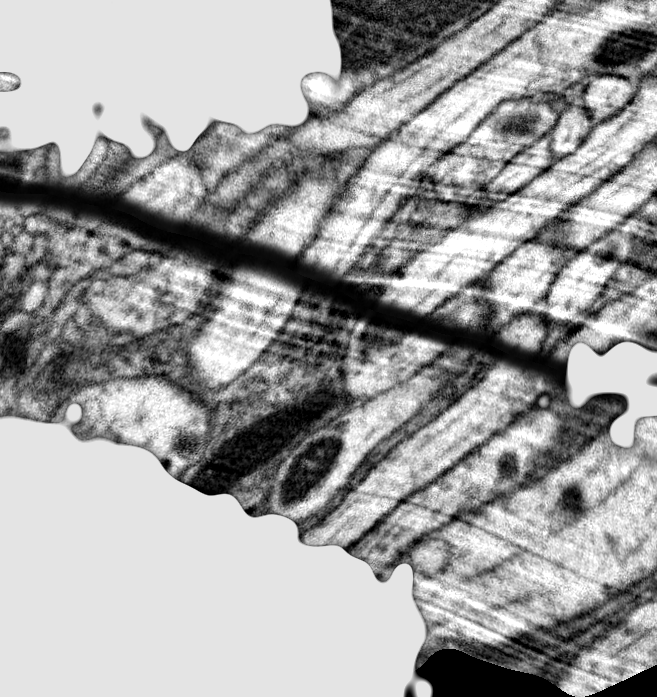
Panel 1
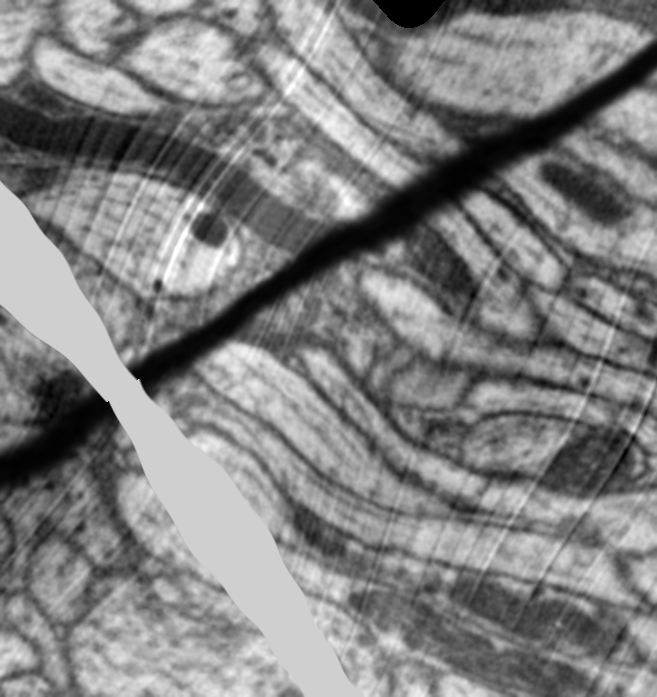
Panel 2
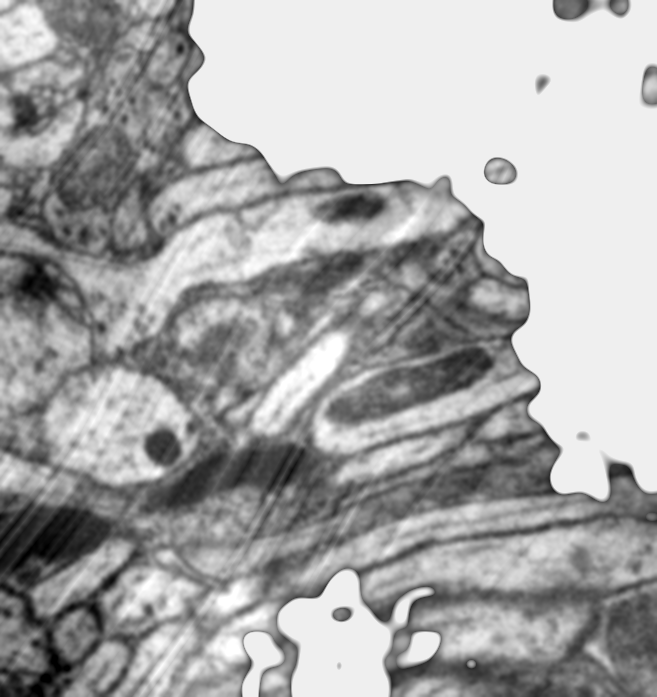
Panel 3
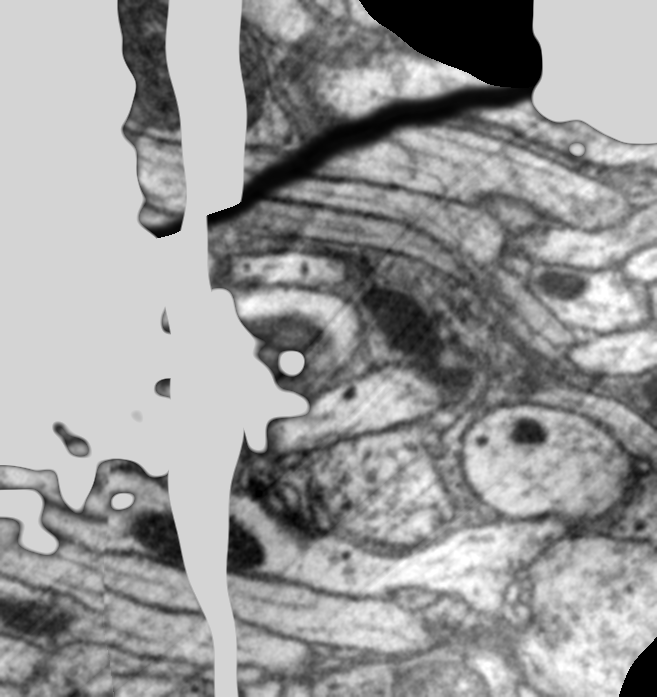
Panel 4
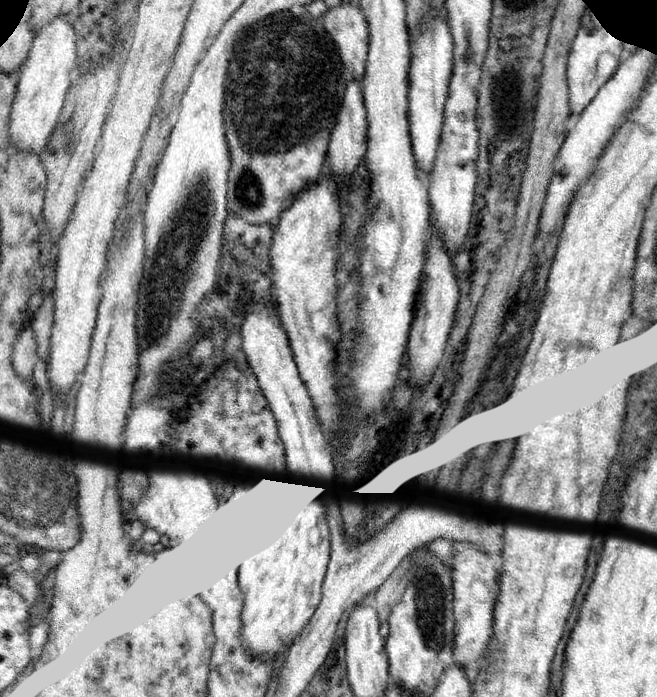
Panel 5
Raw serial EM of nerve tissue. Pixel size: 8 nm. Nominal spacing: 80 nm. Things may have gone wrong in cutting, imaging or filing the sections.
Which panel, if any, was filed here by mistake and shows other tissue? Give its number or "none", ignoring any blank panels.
none

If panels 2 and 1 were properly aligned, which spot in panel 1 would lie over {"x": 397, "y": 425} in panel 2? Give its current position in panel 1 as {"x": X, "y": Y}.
{"x": 383, "y": 225}

